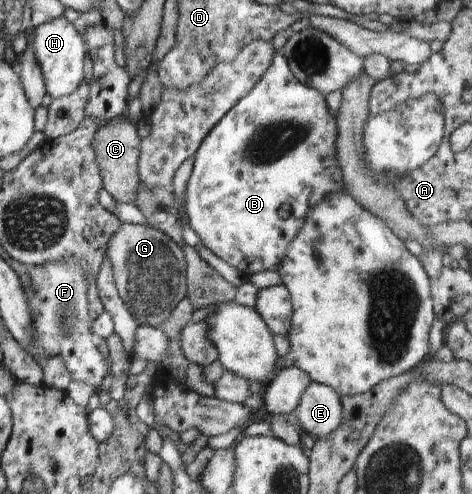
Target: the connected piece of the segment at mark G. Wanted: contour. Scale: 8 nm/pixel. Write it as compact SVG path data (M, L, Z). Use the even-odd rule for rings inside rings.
M121 223L107 243L114 283L121 300L138 325L161 328L186 296L186 260L183 249L167 233L149 225Z

